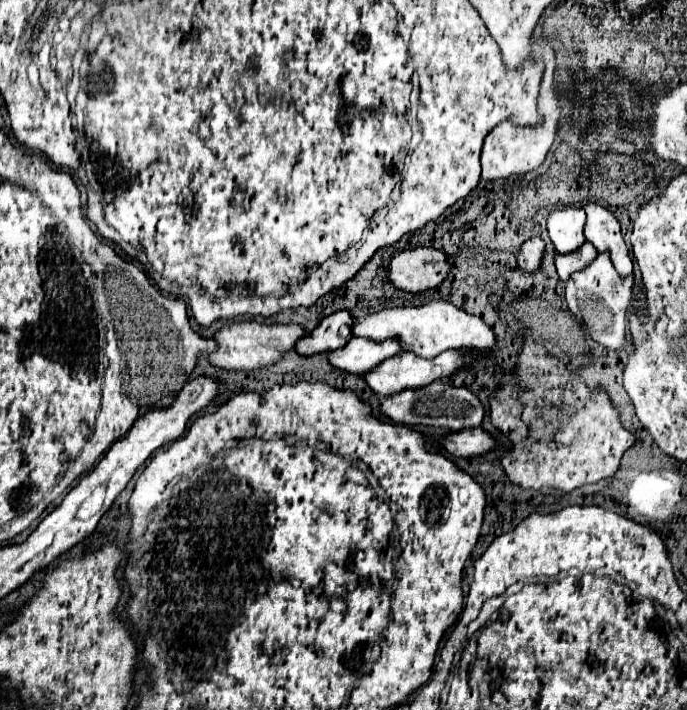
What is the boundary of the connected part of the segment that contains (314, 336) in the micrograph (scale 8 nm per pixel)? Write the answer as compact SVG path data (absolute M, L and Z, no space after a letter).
M337 311L325 317L311 333L303 335L295 343L295 351L299 355L315 355L323 351L333 351L339 347L345 347L345 343L353 337L351 335L353 317L347 311Z

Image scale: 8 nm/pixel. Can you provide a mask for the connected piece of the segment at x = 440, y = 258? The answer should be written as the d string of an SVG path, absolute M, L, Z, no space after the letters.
M417 247L395 253L389 263L389 283L401 291L419 293L437 287L449 273L447 255L437 249Z

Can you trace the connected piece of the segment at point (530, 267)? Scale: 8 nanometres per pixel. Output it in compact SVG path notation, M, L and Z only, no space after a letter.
M531 237L521 245L519 251L519 267L523 271L535 271L541 265L543 249L541 249L541 237Z

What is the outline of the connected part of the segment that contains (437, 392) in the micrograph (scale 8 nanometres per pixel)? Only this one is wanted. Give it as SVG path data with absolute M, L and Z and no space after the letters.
M435 381L417 389L403 389L391 397L379 397L379 411L383 417L401 425L429 425L429 427L447 427L451 431L479 427L483 421L481 401L465 387L451 387L441 381Z

